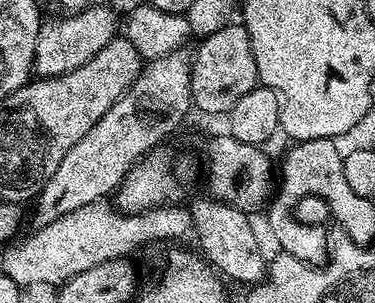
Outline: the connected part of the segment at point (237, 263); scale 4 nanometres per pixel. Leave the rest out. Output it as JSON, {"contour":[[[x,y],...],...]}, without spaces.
{"contour":[[[209,197],[190,203],[188,208],[194,222],[193,238],[198,239],[197,250],[219,275],[227,280],[235,279],[238,283],[246,283],[245,285],[257,285],[265,280],[268,259],[267,256],[262,256],[262,247],[254,236],[251,216],[247,212],[231,203],[222,203]]]}

